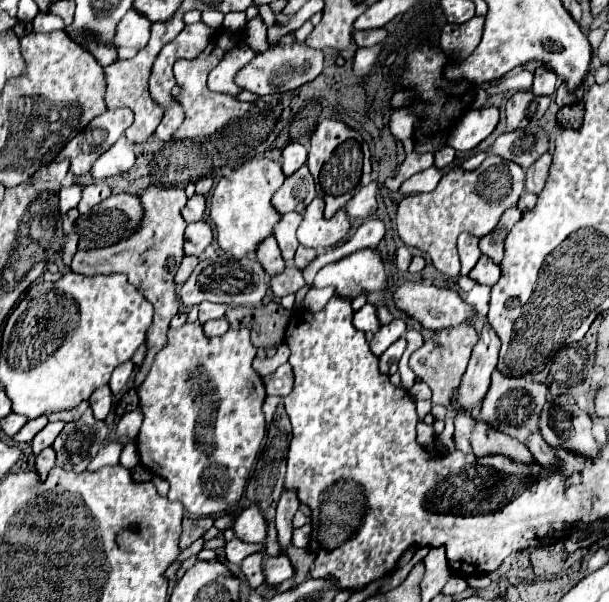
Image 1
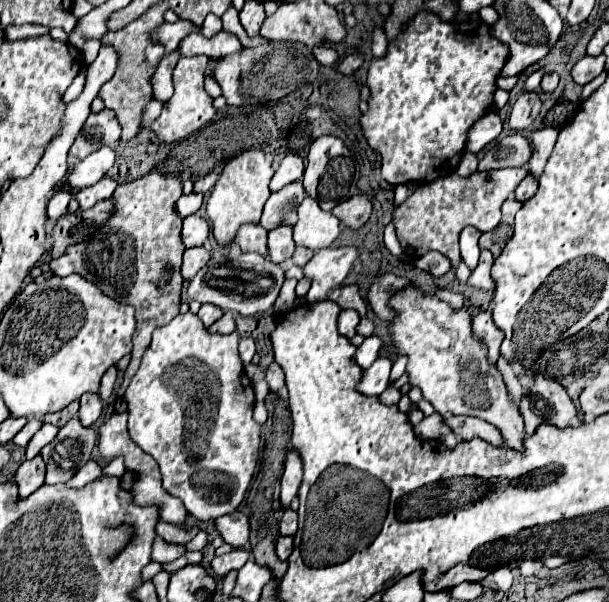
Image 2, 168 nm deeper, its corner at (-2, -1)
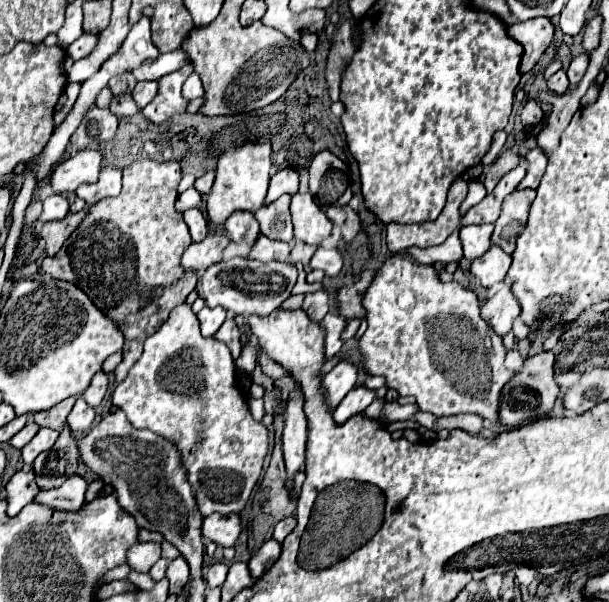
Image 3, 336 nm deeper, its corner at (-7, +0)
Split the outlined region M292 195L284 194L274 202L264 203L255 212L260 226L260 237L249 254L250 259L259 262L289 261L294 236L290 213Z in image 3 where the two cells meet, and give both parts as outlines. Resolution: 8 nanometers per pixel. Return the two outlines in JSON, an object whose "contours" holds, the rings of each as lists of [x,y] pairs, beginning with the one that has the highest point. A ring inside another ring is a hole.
{"contours":[[[[286,193],[274,202],[264,203],[255,212],[261,234],[273,240],[294,241],[290,213],[291,198],[292,195]]],[[[260,234],[256,245],[252,247],[249,254],[250,259],[256,259],[259,262],[268,261],[289,261],[290,252],[292,250],[293,241],[285,242],[282,240],[273,240]]]]}

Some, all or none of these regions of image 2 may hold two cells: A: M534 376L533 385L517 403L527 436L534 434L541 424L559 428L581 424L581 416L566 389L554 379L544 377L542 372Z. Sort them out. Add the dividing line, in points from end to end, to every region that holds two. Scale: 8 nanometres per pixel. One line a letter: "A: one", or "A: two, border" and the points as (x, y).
A: one

